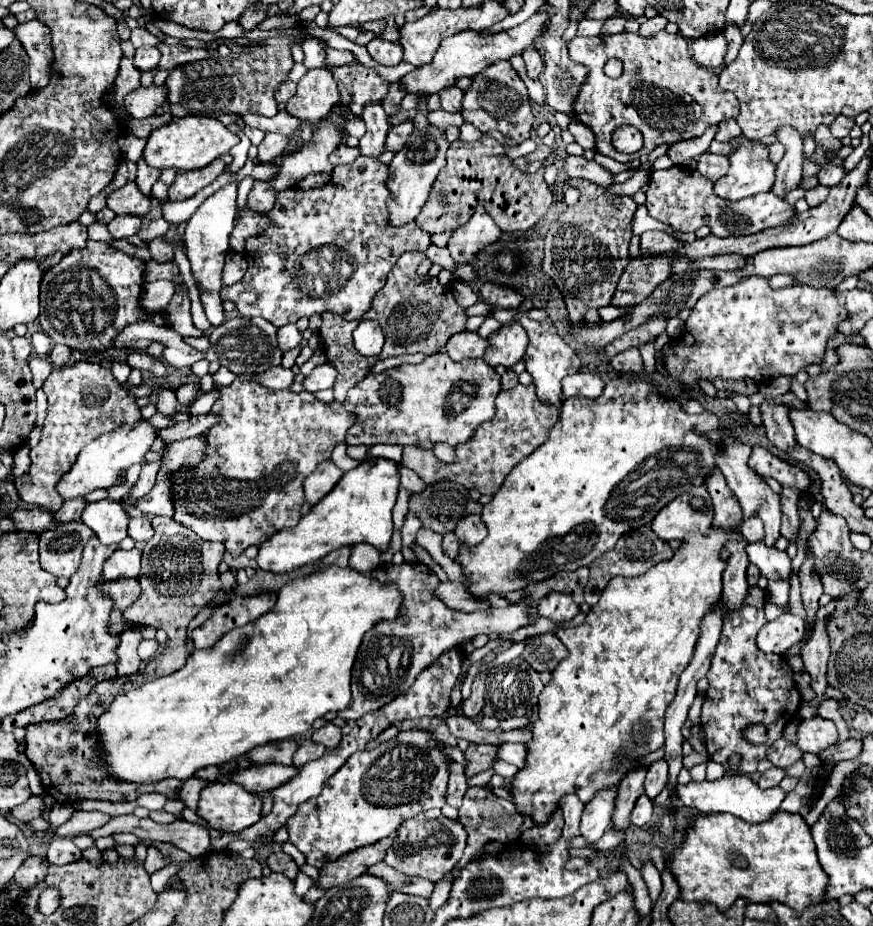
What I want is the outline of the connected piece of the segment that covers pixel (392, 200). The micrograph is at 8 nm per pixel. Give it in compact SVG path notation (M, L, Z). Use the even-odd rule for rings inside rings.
M431 127L427 131L413 131L405 147L399 153L395 153L389 165L389 177L385 181L391 193L391 197L387 199L391 227L401 227L401 225L407 225L409 221L415 221L415 215L421 211L423 203L429 197L429 191L437 179L437 173L445 165L447 149L449 149L449 143L445 141L443 131L439 131L437 127Z

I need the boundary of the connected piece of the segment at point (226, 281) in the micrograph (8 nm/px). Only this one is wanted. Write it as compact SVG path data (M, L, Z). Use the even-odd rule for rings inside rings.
M229 253L225 259L225 269L223 269L223 285L233 285L235 281L241 281L241 277L247 271L245 257L239 253Z

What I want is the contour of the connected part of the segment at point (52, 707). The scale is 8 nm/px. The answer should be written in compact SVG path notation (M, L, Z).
M91 671L91 675L87 675L85 679L89 681L83 681L81 679L75 679L73 683L69 683L69 687L65 687L65 691L59 691L53 699L45 699L45 703L39 703L37 707L29 707L17 715L9 715L1 721L1 729L3 731L13 731L15 727L27 727L31 723L41 723L41 721L59 721L59 719L67 719L75 705L87 697L93 687L98 682L107 679L106 675L97 675L95 671Z

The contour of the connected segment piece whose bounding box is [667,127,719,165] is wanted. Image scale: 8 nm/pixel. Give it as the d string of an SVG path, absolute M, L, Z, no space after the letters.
M709 127L709 131L705 131L705 135L699 135L697 139L687 139L681 143L673 143L671 151L667 153L669 159L675 165L683 165L687 159L695 159L699 155L703 155L709 149L709 143L715 139L719 127Z

